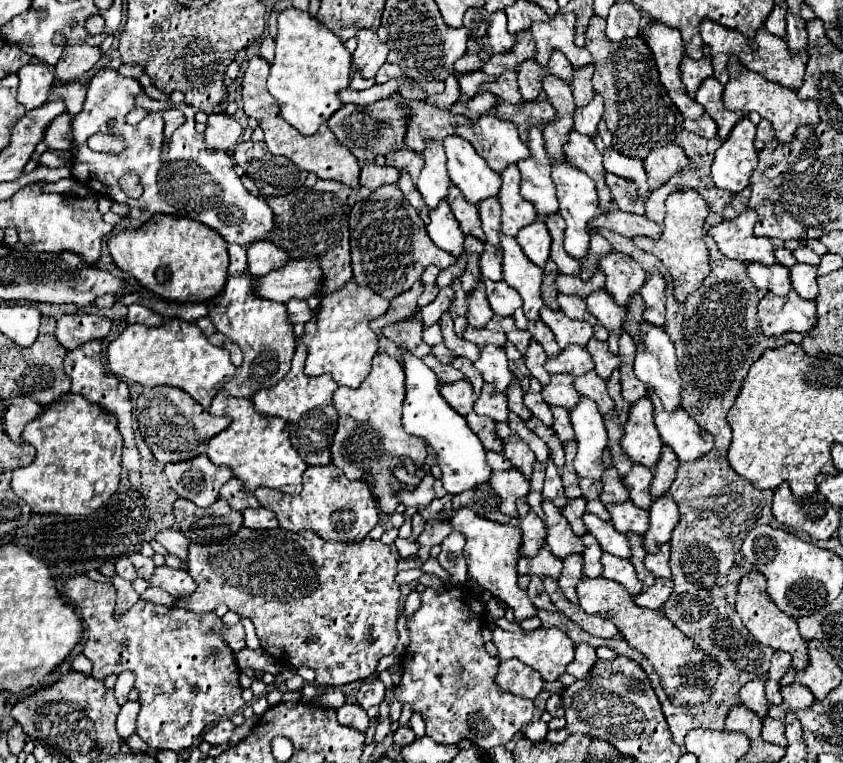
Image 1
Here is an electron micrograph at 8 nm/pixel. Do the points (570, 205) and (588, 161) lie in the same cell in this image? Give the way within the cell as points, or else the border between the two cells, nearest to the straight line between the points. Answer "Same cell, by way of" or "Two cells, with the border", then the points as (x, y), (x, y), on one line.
Two cells, with the border (567, 159), (576, 168), (579, 168), (579, 171), (589, 175), (595, 182), (599, 209), (602, 212)

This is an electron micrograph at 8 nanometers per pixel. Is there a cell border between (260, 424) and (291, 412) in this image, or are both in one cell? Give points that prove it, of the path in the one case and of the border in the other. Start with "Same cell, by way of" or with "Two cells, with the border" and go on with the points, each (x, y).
Two cells, with the border (251, 398), (257, 411), (260, 411), (263, 415), (280, 417), (290, 425), (291, 445), (310, 466)

